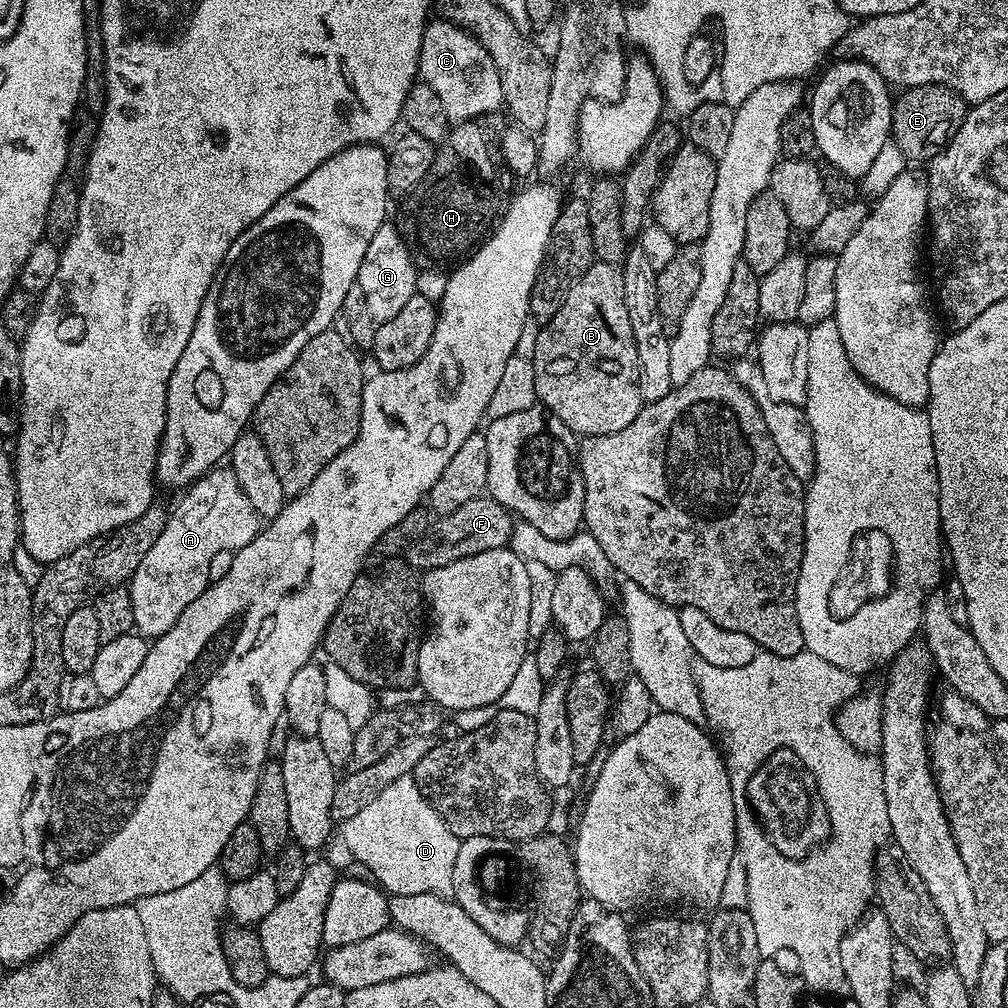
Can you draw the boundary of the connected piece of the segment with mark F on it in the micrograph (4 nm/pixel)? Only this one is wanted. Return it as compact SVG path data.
M477 498L466 502L466 506L458 506L458 510L437 515L428 529L409 546L406 559L417 570L450 566L455 560L505 547L511 541L513 527L514 517L508 509L494 499Z

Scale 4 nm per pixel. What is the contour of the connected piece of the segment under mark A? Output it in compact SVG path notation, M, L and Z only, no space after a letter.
M231 467L211 468L199 480L192 481L181 496L184 497L177 502L176 509L171 509L162 534L158 534L158 542L154 542L154 546L146 550L146 558L138 562L138 570L134 570L127 585L130 602L134 606L135 631L145 638L155 638L170 630L170 626L178 622L182 610L186 610L186 606L190 606L190 602L194 602L198 594L208 589L210 561L220 548L235 550L246 546L246 542L256 537L262 527L262 518L250 506L250 500L246 498L242 486L238 486L238 478L232 473Z

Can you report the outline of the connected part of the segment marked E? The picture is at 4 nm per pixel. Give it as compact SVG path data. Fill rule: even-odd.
M923 84L904 88L901 96L895 97L892 106L891 139L900 147L904 156L912 160L931 161L940 149L947 146L952 136L962 126L969 105L952 88L944 84Z

